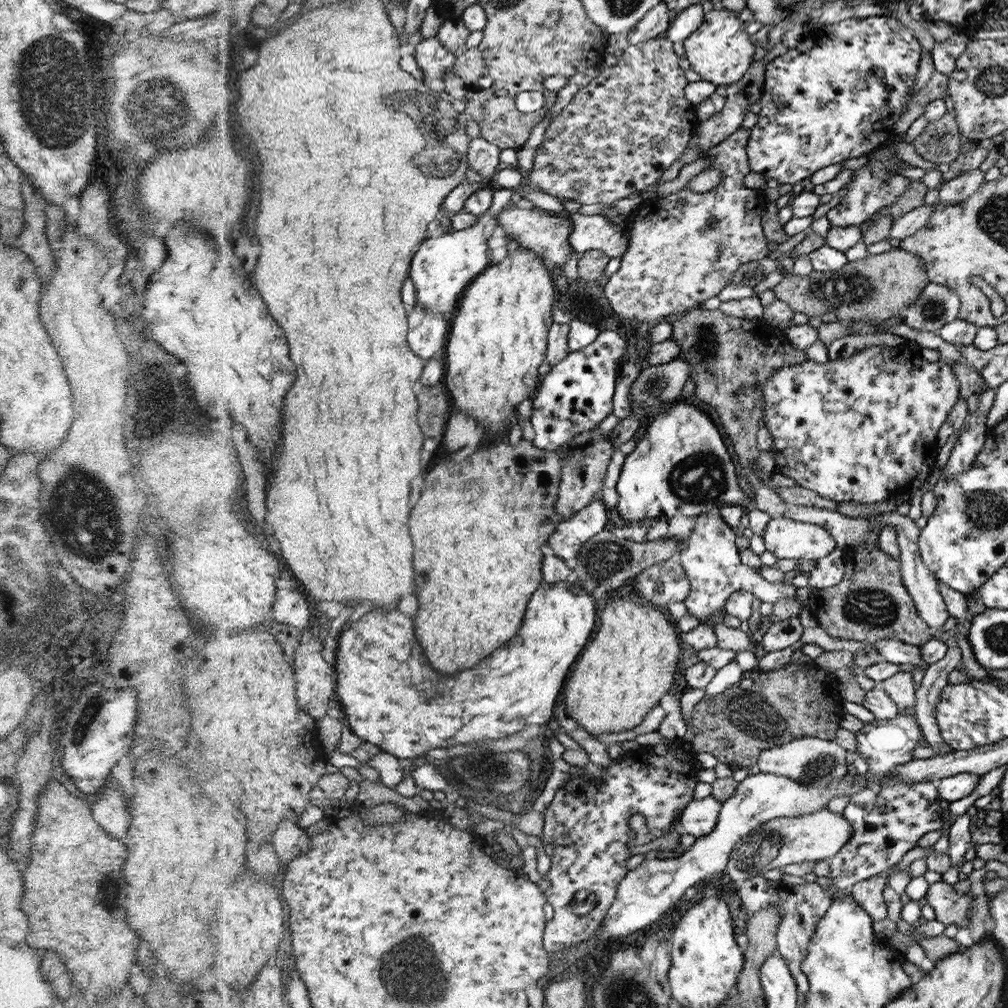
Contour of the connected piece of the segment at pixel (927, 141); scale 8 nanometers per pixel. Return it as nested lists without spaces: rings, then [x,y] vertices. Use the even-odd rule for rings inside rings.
[[[955,111],[946,114],[935,121],[929,121],[924,131],[914,142],[915,155],[934,162],[934,164],[949,164],[961,152],[960,132],[955,119]]]

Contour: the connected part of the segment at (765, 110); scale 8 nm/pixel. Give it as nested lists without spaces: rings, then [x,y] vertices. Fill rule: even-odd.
[[[870,16],[869,18],[848,18],[836,24],[824,25],[818,29],[812,29],[802,37],[801,42],[792,49],[781,50],[778,57],[768,62],[765,71],[765,86],[762,98],[758,103],[758,123],[751,128],[751,136],[748,143],[749,165],[755,173],[762,174],[767,180],[774,178],[781,184],[796,184],[804,178],[812,176],[816,170],[822,170],[829,164],[843,162],[849,158],[866,156],[866,152],[878,148],[884,140],[892,134],[892,124],[900,118],[906,106],[908,92],[916,81],[916,72],[920,64],[920,44],[915,36],[906,30],[904,24],[892,16]],[[872,70],[880,70],[882,76],[871,76]]]

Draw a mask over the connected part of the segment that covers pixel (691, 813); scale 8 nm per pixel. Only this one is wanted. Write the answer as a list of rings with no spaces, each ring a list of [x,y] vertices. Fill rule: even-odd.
[[[706,796],[702,799],[694,799],[680,814],[679,824],[682,832],[692,834],[696,838],[711,833],[718,822],[718,815],[723,802]]]

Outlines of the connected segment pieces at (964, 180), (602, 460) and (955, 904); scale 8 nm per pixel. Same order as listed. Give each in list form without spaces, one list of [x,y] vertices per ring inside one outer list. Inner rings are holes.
[[[974,169],[945,181],[939,189],[940,203],[956,205],[958,202],[965,201],[984,184],[984,175],[985,173],[982,170]]]
[[[592,429],[572,438],[570,442],[559,447],[566,453],[564,468],[562,468],[562,486],[560,498],[557,501],[557,512],[563,517],[563,522],[573,517],[580,510],[585,509],[592,502],[602,500],[604,490],[604,472],[610,462],[610,442],[601,430]]]
[[[939,881],[928,886],[925,898],[944,926],[957,924],[958,928],[964,928],[974,899],[971,889],[961,894],[950,883]]]

